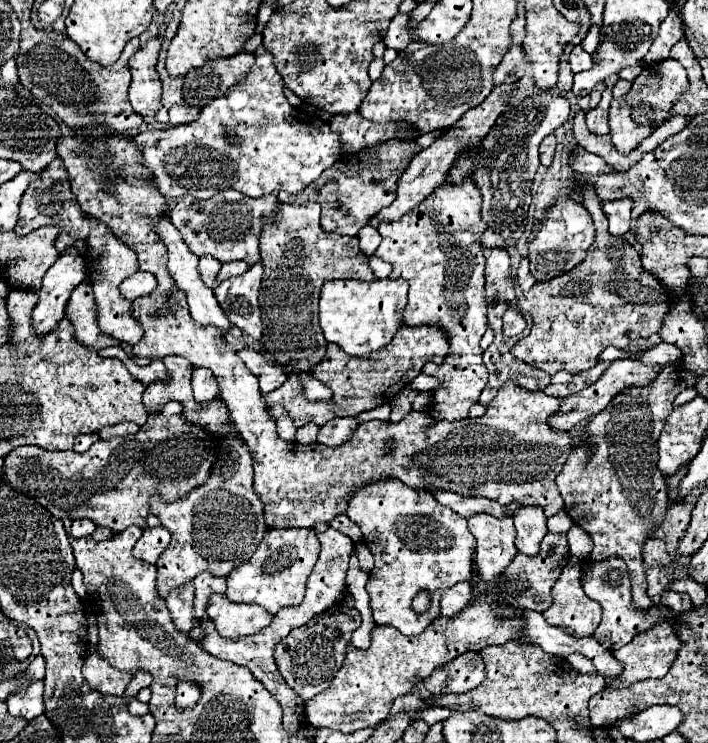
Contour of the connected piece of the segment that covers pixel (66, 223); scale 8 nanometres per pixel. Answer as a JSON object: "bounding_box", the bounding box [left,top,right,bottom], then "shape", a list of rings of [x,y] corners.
{"bounding_box":[16,158,88,252],"shape":[[[56,158],[44,172],[42,178],[36,180],[34,184],[28,186],[28,190],[24,192],[22,200],[20,200],[20,218],[16,224],[16,232],[18,234],[28,234],[36,228],[42,226],[56,226],[60,230],[58,234],[58,252],[62,252],[66,246],[74,244],[76,240],[86,238],[88,234],[88,222],[86,216],[82,216],[82,210],[76,202],[76,198],[72,196],[70,184],[68,184],[68,174],[64,168],[64,162],[60,158]]]}

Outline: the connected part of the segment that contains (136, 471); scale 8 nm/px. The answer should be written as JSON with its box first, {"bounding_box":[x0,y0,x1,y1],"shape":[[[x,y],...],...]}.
{"bounding_box":[2,402,222,532],"shape":[[[166,402],[162,410],[148,414],[146,424],[134,436],[126,438],[112,438],[112,440],[98,440],[90,450],[84,454],[76,454],[72,450],[66,452],[46,452],[44,448],[36,446],[20,446],[14,448],[4,458],[4,478],[2,484],[32,496],[40,506],[50,510],[52,516],[58,520],[70,518],[88,518],[100,528],[108,528],[112,532],[122,532],[128,526],[148,528],[146,516],[150,514],[150,498],[160,496],[164,502],[180,500],[200,484],[206,484],[210,478],[210,470],[216,462],[216,452],[220,448],[222,438],[212,436],[200,424],[192,424],[184,418],[184,410],[180,402]]]}

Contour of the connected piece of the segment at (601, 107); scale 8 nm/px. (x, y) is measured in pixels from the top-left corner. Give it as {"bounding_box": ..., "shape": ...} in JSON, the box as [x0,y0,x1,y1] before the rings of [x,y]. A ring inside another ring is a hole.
{"bounding_box":[586,76,618,136],"shape":[[[618,76],[606,78],[606,90],[602,92],[600,104],[596,108],[592,108],[590,112],[586,112],[588,130],[596,136],[606,136],[610,132],[608,130],[608,108],[610,108],[610,102],[612,102],[612,88],[614,88],[616,82],[618,82]]]}

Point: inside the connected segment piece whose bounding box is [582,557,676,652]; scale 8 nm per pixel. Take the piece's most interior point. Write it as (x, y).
(607, 582)

